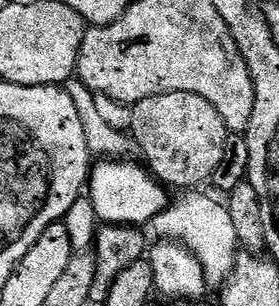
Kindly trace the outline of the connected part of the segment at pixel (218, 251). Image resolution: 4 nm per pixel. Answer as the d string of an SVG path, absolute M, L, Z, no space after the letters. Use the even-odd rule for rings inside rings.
M193 194L189 200L189 208L179 212L166 210L151 221L151 228L158 232L158 237L182 244L197 261L201 263L206 285L224 285L228 280L233 263L239 255L239 245L235 234L235 222L231 222L231 214L224 203L216 204L209 196Z

